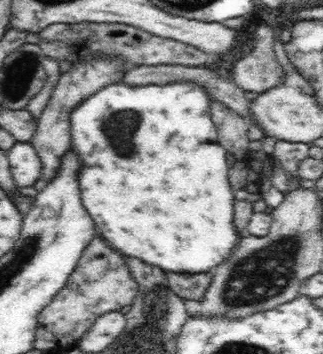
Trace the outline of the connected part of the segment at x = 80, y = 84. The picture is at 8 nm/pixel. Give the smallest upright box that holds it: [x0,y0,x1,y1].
[30,56,129,180]

